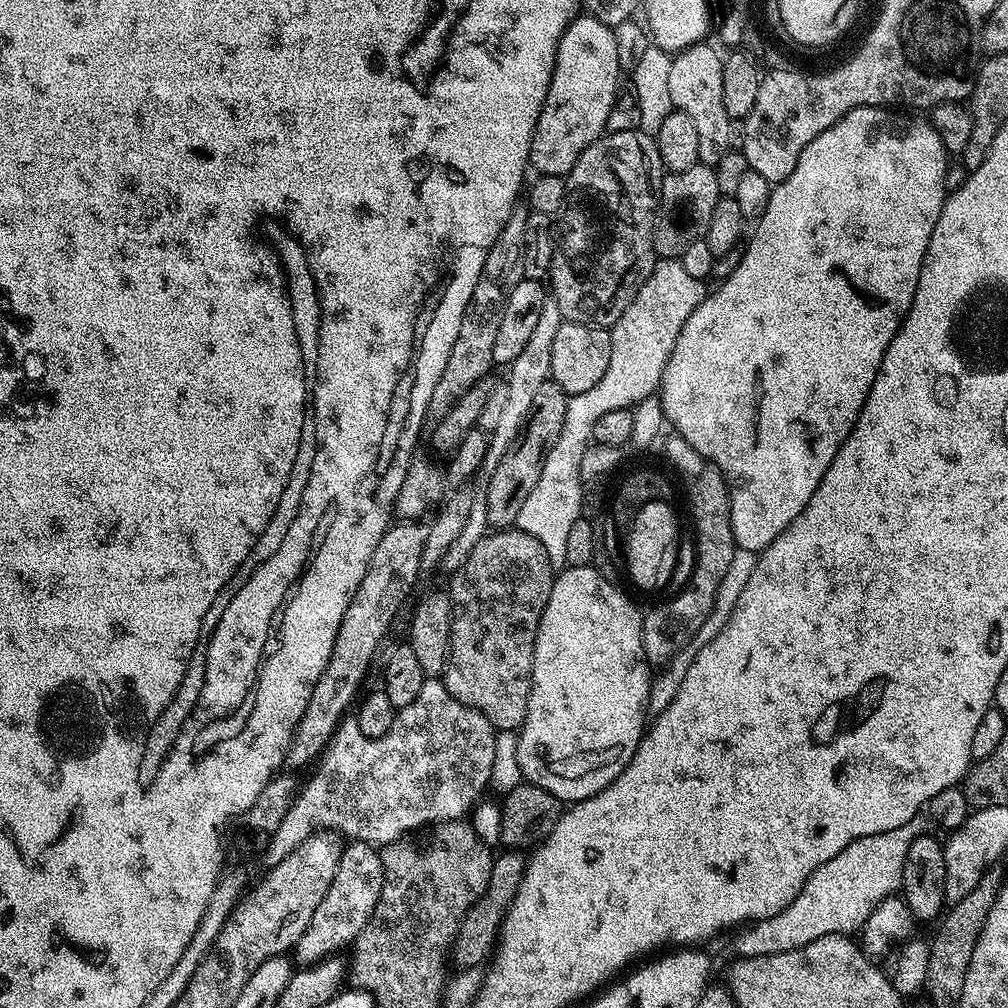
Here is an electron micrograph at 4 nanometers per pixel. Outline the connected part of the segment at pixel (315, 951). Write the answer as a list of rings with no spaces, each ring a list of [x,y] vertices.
[[[354,840],[345,845],[340,848],[338,870],[334,870],[334,882],[330,882],[326,898],[318,902],[318,910],[314,910],[310,926],[306,926],[302,938],[298,938],[294,949],[297,965],[317,964],[324,957],[339,953],[339,948],[344,948],[347,944],[349,947],[374,914],[374,906],[378,906],[384,881],[384,867],[379,851],[361,840]]]

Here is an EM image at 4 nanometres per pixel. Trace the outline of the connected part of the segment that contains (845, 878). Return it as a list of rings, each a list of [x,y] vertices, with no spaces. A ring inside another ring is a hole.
[[[917,818],[878,834],[850,842],[830,862],[822,862],[802,886],[798,898],[778,914],[741,927],[735,933],[736,956],[749,960],[770,954],[798,950],[823,936],[842,936],[854,933],[872,911],[893,894],[899,893],[904,883],[906,850],[910,842],[925,831],[923,819]],[[740,932],[740,933],[739,933]]]

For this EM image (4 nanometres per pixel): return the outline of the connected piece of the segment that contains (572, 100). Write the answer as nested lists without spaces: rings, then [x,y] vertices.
[[[581,14],[573,20],[572,25],[562,34],[556,51],[556,65],[542,106],[542,114],[536,123],[536,133],[532,136],[532,155],[530,164],[537,173],[545,176],[567,177],[574,162],[585,150],[599,140],[606,132],[606,118],[610,118],[610,106],[614,106],[616,93],[621,87],[622,71],[618,62],[616,33],[607,24],[603,24],[591,14]]]

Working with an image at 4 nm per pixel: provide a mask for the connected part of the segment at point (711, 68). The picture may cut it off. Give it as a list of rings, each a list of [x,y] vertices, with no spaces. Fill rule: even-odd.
[[[708,42],[692,44],[672,56],[670,66],[670,99],[673,109],[687,114],[694,121],[698,134],[698,158],[701,164],[716,165],[733,147],[732,128],[734,121],[726,114],[726,101],[722,98],[721,53],[716,53]]]

